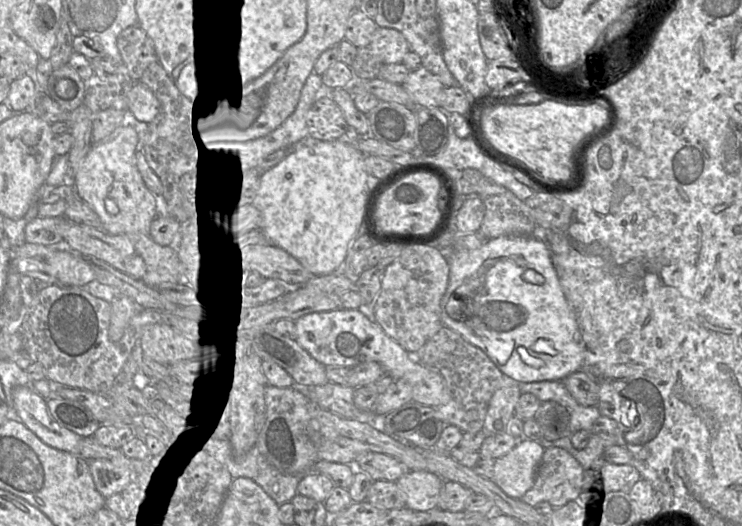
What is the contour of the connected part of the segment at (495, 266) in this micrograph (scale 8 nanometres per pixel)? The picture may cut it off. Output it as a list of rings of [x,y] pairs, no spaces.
[[[500,236],[471,251],[445,252],[450,264],[447,289],[440,302],[440,319],[468,343],[483,350],[500,371],[518,382],[563,379],[580,369],[584,358],[582,339],[574,310],[569,305],[543,238]]]

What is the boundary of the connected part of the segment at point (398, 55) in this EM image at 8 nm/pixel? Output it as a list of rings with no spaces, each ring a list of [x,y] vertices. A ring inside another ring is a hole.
[[[377,27],[369,48],[382,64],[402,63],[409,44],[403,34],[395,29]]]

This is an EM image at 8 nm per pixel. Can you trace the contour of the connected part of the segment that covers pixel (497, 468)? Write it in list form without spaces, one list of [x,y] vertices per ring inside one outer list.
[[[518,439],[515,447],[495,460],[492,480],[508,496],[521,499],[532,488],[545,448],[532,439]]]

